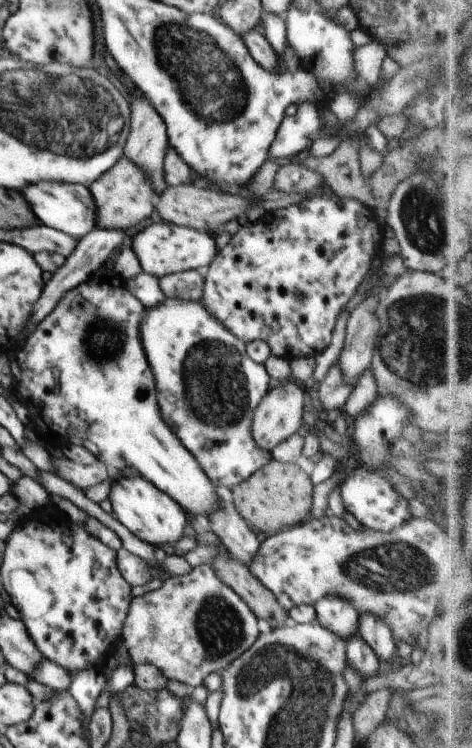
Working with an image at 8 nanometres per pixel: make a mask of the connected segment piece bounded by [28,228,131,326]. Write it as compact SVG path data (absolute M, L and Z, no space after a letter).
M95 228L93 232L89 232L85 237L77 241L76 248L72 250L70 256L66 258L64 266L60 266L59 270L56 271L52 278L44 285L42 289L41 297L35 302L30 314L30 321L35 326L41 320L44 320L51 310L60 302L60 298L66 294L69 290L72 290L75 286L86 282L90 275L94 275L99 272L101 266L105 265L105 262L110 257L110 254L119 247L125 245L130 239L129 233L122 232L122 230L100 230Z

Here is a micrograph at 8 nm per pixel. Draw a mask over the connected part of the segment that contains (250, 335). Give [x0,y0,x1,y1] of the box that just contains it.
[200,183,389,360]

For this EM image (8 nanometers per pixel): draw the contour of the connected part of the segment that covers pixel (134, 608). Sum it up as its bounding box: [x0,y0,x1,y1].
[121,563,260,688]

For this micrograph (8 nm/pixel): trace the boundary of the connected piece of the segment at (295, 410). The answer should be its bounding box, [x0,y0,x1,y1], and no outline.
[252,380,304,452]

